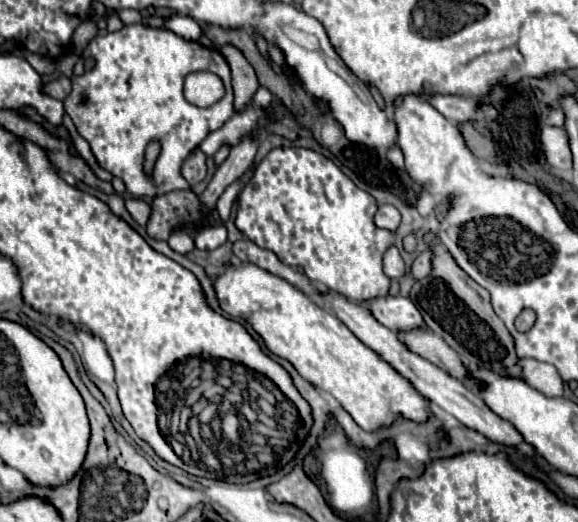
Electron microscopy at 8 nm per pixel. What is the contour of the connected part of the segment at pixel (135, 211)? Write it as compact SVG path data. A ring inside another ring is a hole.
M131 198L131 200L133 200L133 206L129 204L129 212L133 214L133 218L137 218L141 226L145 226L151 216L151 206L143 198Z

